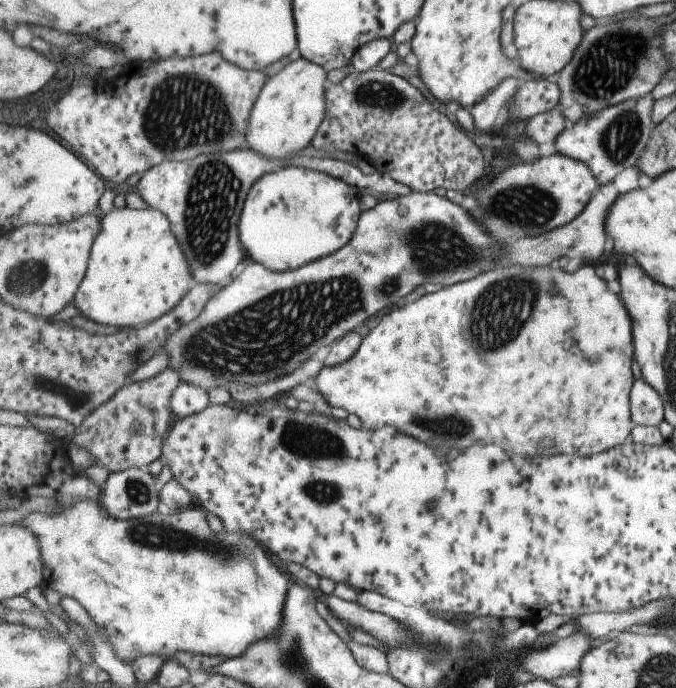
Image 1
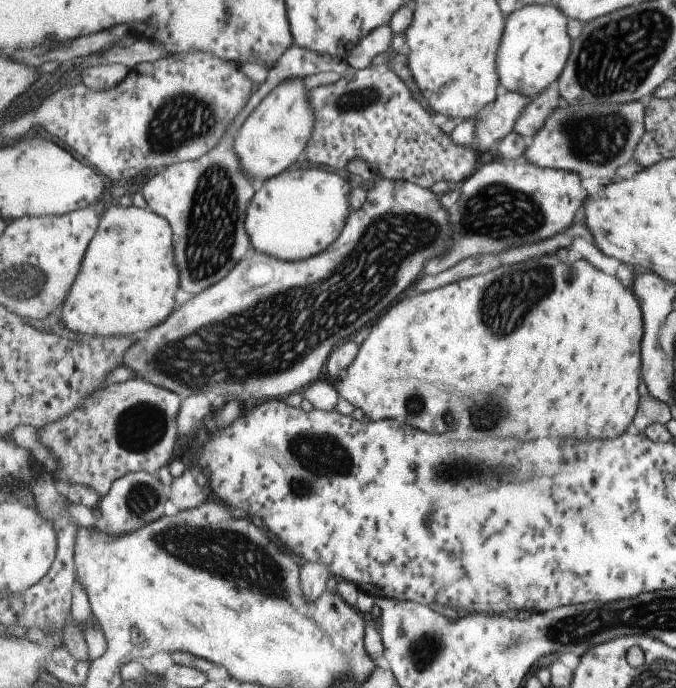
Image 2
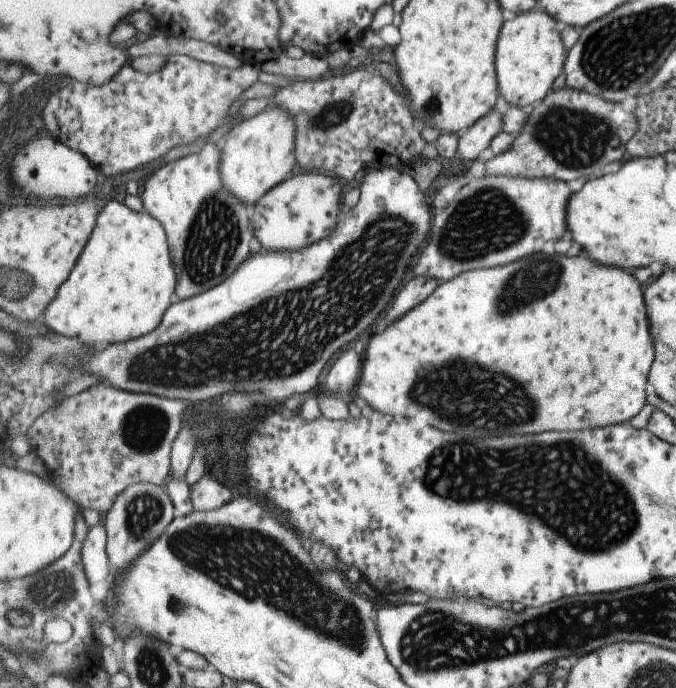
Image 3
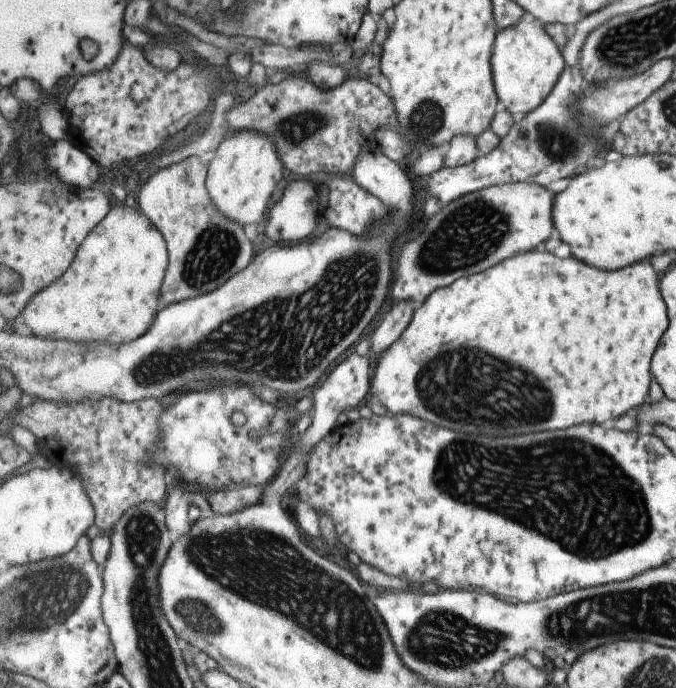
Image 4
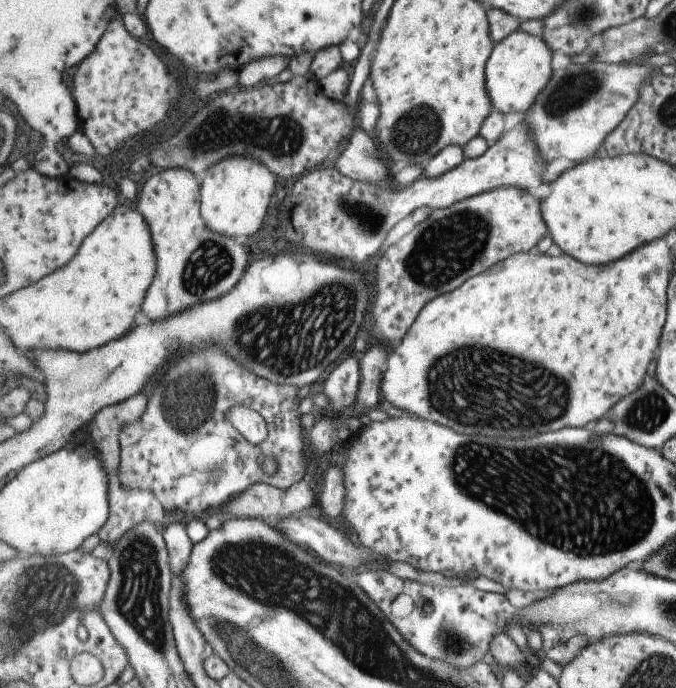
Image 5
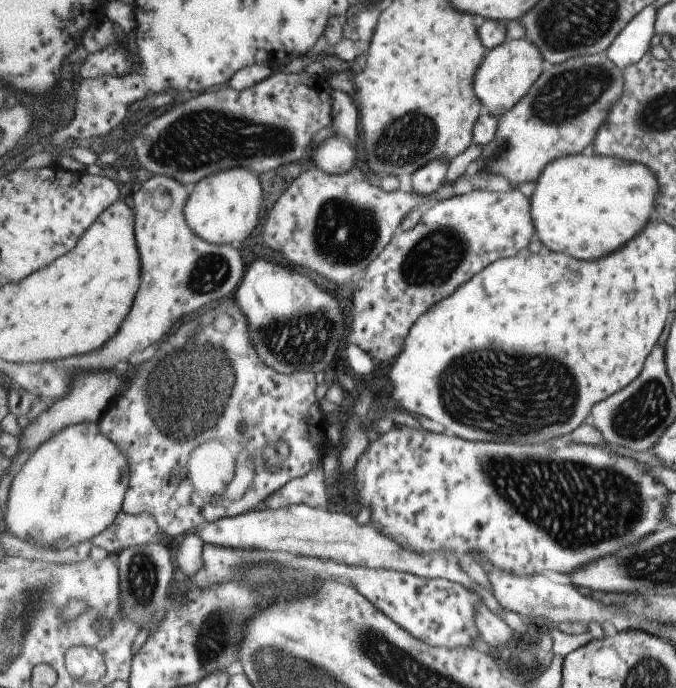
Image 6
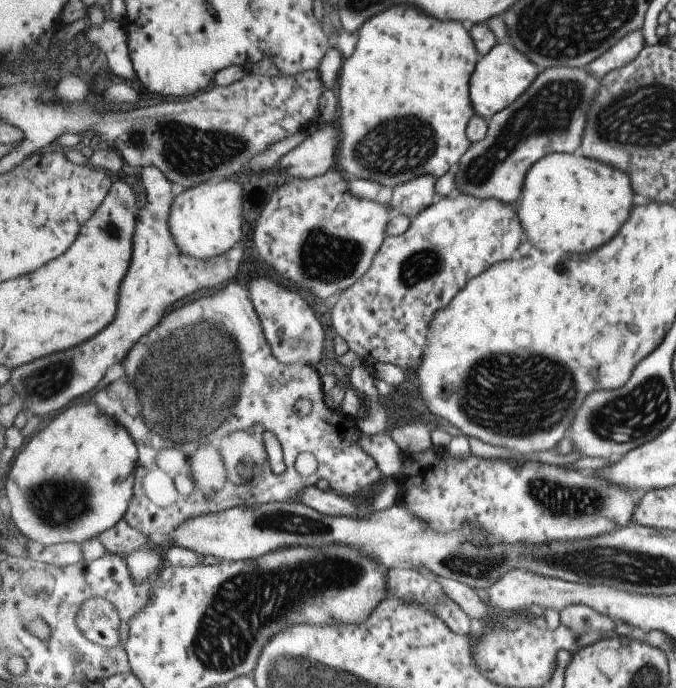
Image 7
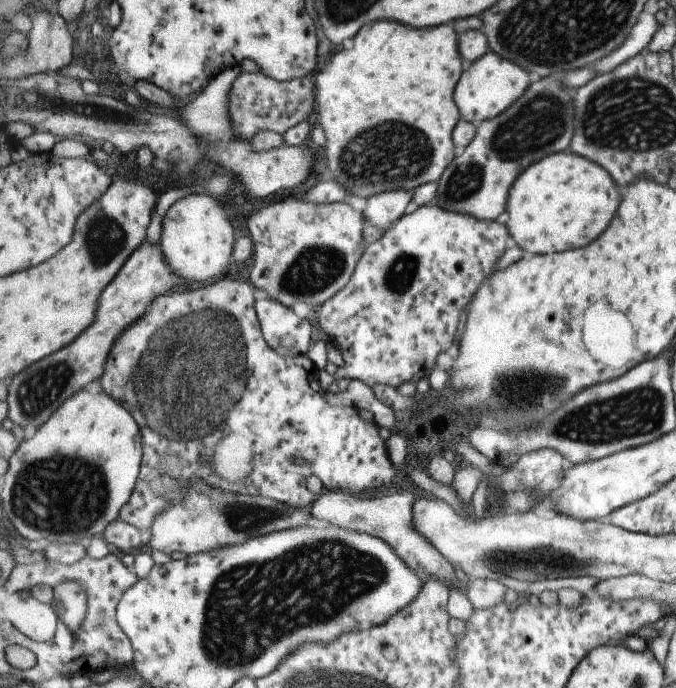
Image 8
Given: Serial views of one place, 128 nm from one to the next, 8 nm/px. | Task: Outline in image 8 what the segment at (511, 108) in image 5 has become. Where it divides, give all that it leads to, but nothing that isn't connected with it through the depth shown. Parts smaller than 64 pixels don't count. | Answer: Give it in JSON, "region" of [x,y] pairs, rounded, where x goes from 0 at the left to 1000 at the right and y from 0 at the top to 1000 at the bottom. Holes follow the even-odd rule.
{"region":[[[725,73],[716,83],[692,94],[680,124],[675,128],[675,148],[686,169],[683,173],[707,183],[714,176],[738,169],[760,148],[768,147],[786,122],[783,102]]]}

